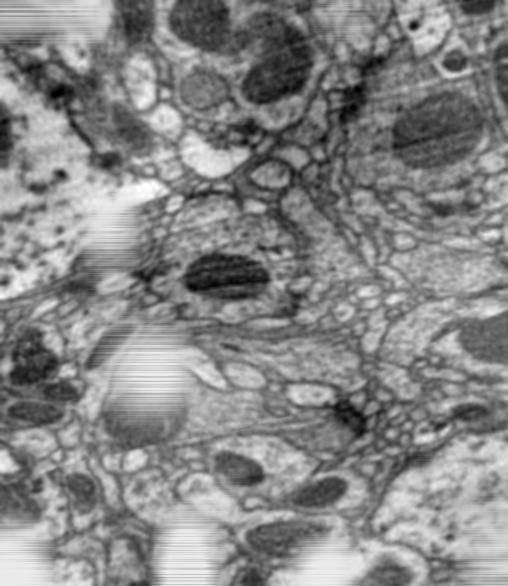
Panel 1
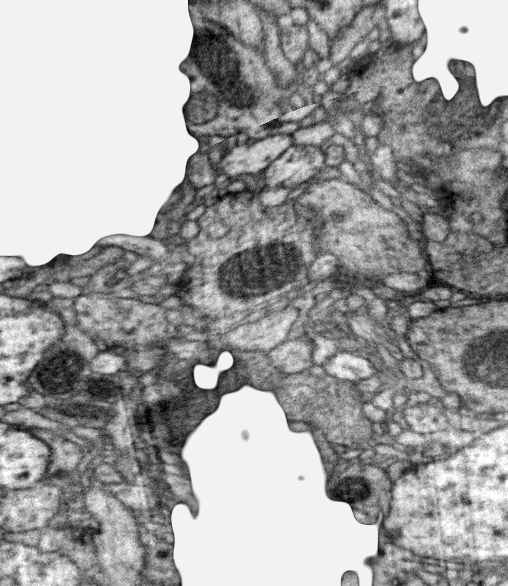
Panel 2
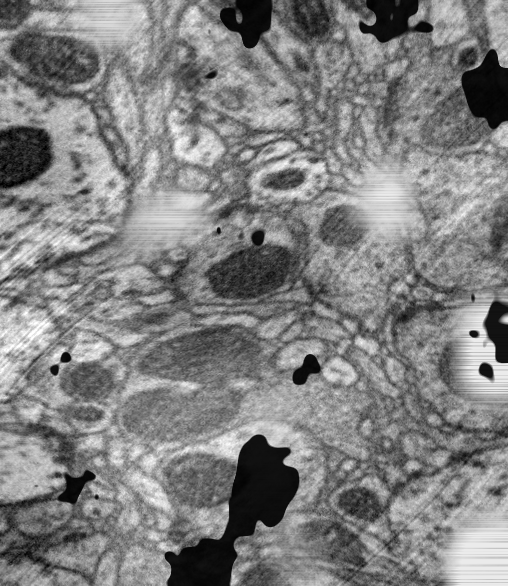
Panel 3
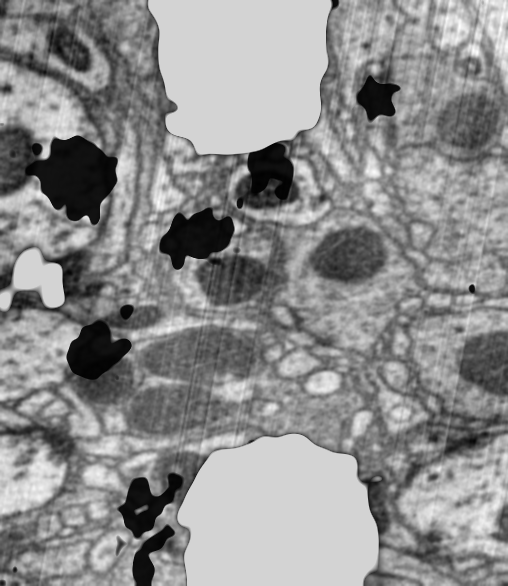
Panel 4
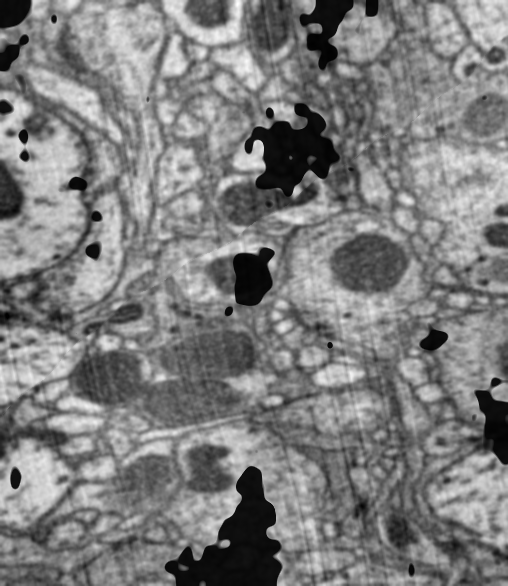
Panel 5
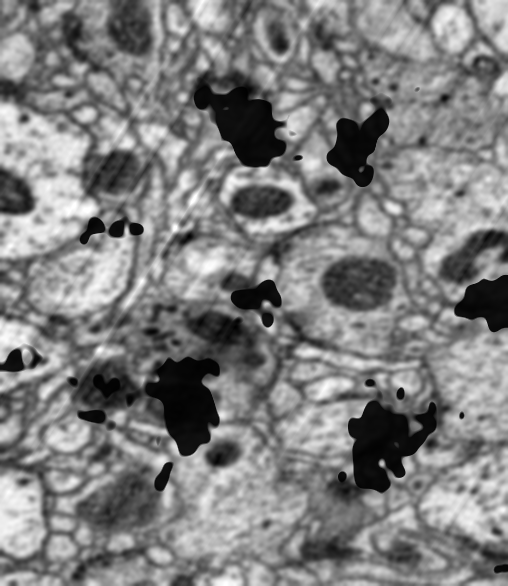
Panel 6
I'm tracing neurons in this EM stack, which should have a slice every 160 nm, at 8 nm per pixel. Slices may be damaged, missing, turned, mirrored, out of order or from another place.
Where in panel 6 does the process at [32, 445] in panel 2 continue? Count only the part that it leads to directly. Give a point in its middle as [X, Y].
[9, 501]

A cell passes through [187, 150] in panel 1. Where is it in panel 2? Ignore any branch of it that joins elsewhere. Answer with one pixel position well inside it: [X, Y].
[254, 158]

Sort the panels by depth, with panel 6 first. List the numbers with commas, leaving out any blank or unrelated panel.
6, 5, 4, 3, 2, 1

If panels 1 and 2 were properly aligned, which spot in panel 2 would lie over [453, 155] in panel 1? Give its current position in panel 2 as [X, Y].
[480, 128]

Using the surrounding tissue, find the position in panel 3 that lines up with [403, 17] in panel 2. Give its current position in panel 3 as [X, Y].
[439, 22]

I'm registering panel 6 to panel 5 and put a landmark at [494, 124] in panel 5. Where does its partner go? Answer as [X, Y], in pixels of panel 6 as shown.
[481, 132]

